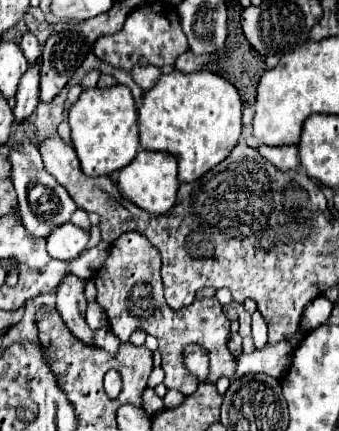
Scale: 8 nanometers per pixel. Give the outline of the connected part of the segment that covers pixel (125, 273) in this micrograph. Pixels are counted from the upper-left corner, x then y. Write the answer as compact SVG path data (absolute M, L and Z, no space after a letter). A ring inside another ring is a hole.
M136 230L124 232L110 248L110 256L104 266L96 272L94 284L98 288L98 304L104 308L108 316L110 330L120 338L120 342L128 342L134 330L144 330L146 334L156 336L162 354L162 370L166 374L166 388L180 390L184 396L190 396L198 388L198 380L188 374L182 364L184 346L196 342L210 352L210 374L208 382L214 384L218 378L226 376L232 380L236 370L236 358L228 350L230 338L230 320L224 316L222 306L216 298L194 300L192 306L174 310L164 300L164 284L160 276L160 252L148 242L148 238Z

